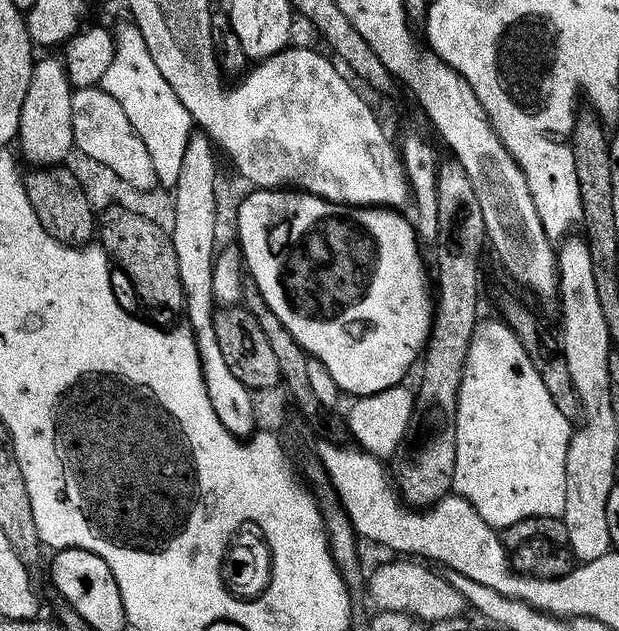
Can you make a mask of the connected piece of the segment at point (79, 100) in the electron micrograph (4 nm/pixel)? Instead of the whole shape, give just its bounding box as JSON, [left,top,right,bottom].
[70,85,158,189]

